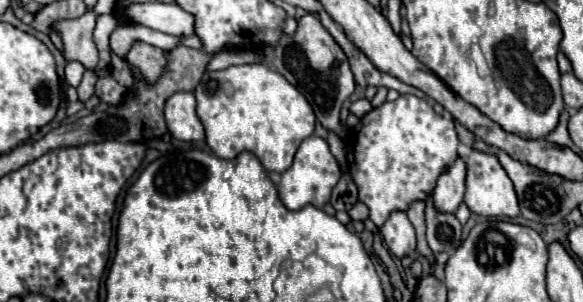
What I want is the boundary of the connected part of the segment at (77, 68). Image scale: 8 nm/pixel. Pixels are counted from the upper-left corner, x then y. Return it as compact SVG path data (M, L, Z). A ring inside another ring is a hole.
M68 62L66 64L66 82L76 88L80 84L84 72L86 72L86 68L80 62Z

